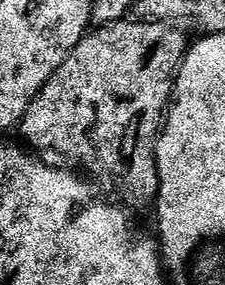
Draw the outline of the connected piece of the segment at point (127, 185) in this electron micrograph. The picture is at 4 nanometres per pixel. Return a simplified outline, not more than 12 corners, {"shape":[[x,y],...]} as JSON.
{"shape":[[97,26],[27,108],[26,147],[137,202],[184,29]]}

